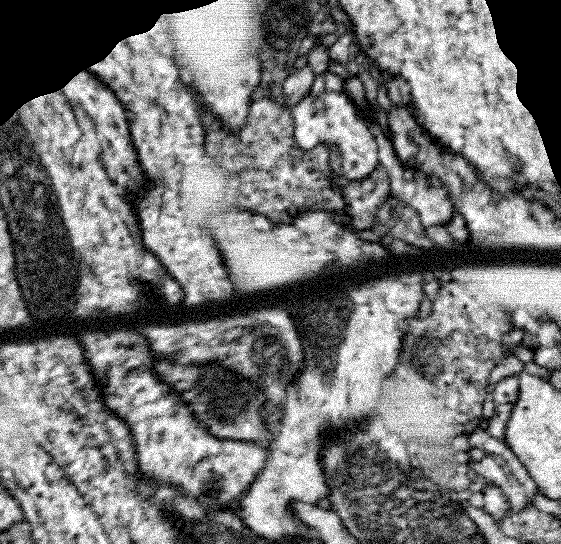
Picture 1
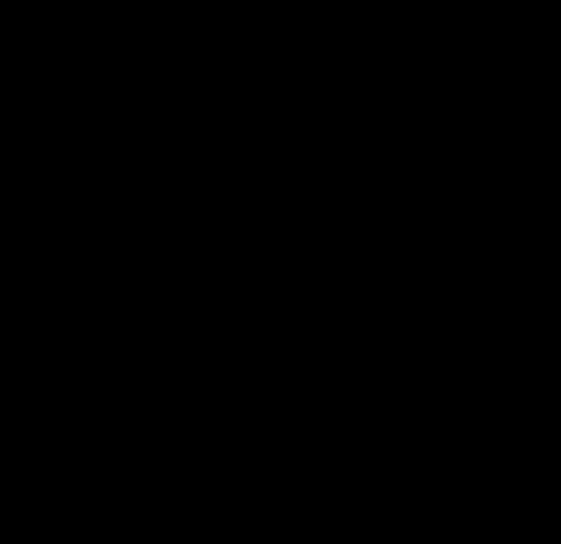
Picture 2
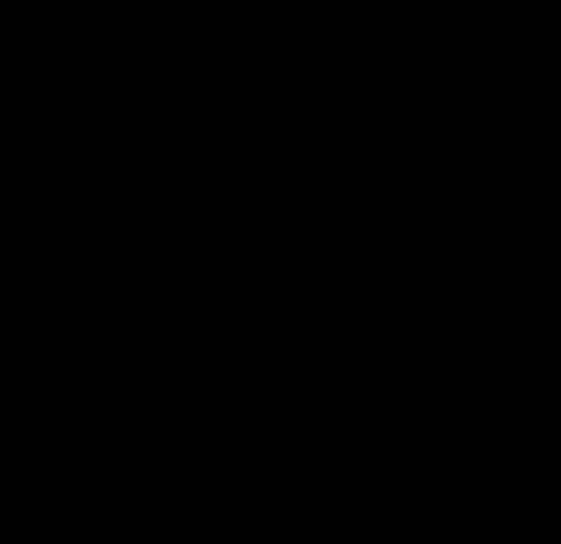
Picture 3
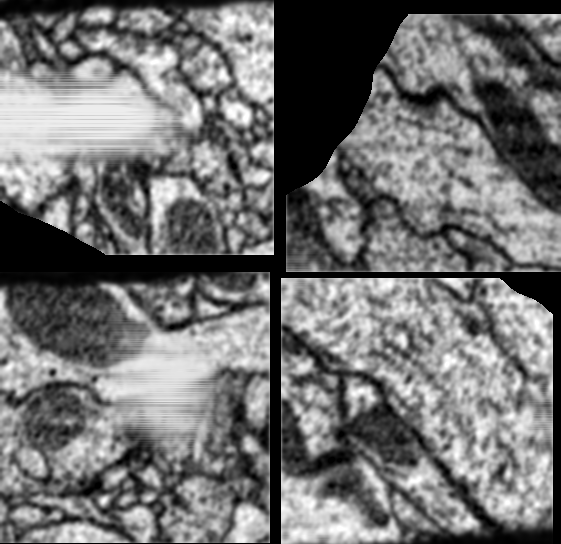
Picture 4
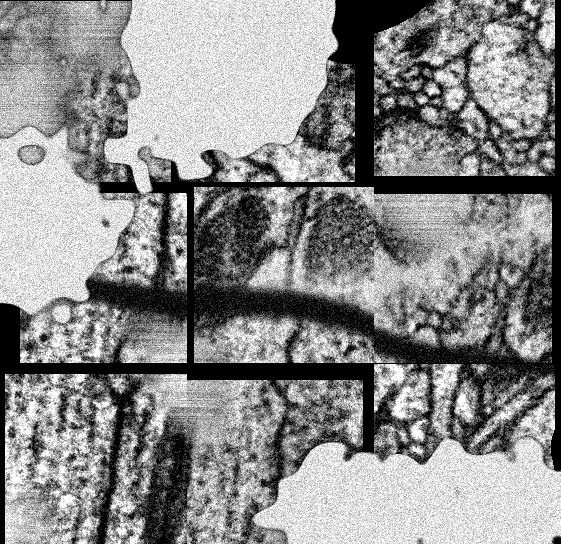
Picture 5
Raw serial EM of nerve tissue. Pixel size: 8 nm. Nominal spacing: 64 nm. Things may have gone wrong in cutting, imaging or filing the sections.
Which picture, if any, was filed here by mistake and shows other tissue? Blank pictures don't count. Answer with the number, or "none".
none

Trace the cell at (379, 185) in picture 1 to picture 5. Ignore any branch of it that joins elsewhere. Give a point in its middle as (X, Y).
(412, 399)

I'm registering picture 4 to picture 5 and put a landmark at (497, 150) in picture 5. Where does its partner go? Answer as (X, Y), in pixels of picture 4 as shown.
(34, 503)

